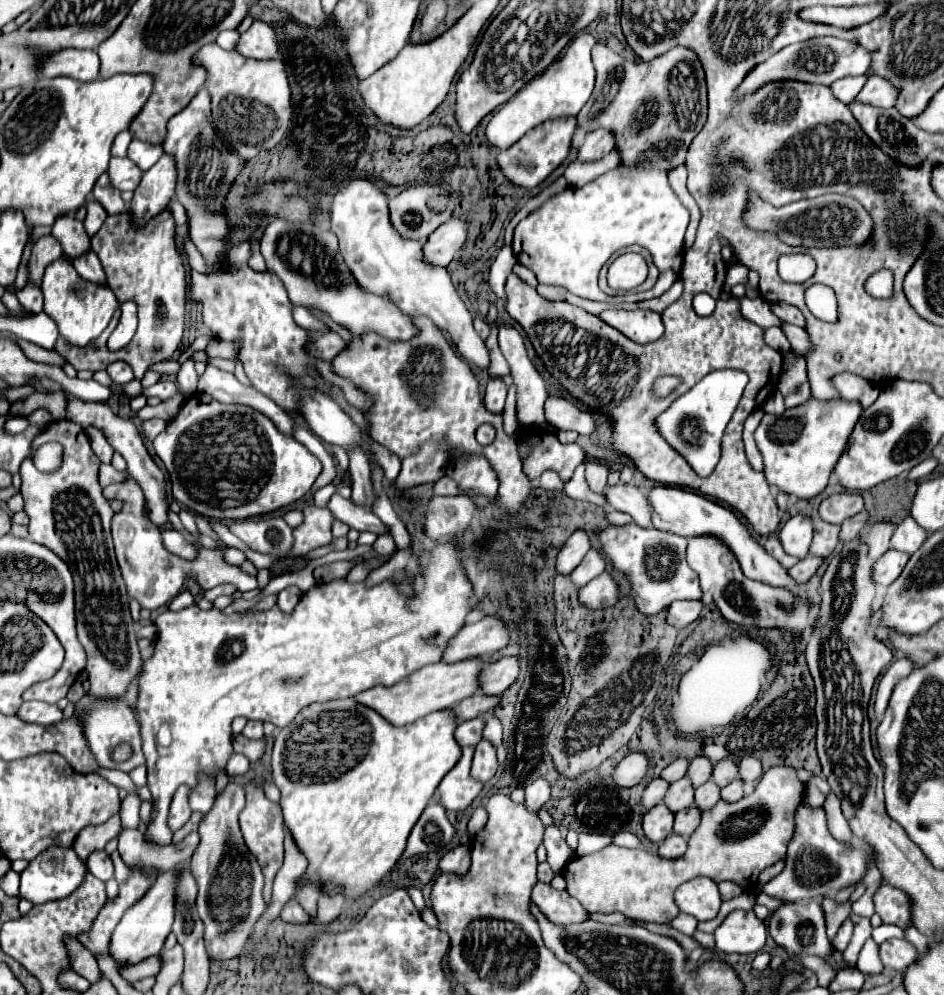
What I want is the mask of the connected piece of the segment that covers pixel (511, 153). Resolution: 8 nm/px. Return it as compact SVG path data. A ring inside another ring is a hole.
M577 117L549 119L549 121L533 127L529 133L525 133L515 145L501 151L497 155L497 163L511 183L523 185L525 189L533 189L541 181L545 181L551 175L551 171L555 171L567 159L567 155L571 151L571 139L573 139L577 127L579 127Z

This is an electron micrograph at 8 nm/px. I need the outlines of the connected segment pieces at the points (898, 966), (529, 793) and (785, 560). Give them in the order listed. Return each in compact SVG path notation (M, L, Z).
M891 939L879 945L879 957L883 967L891 967L895 971L903 971L907 969L917 957L917 949L905 941L905 939Z
M539 777L535 779L531 785L527 785L525 789L525 803L529 805L529 809L539 811L541 805L551 797L551 785L547 779Z
M773 535L773 537L769 537L767 541L765 541L765 551L769 553L769 555L773 555L781 565L785 565L787 569L789 567L793 567L799 559L797 557L791 557L791 555L787 555L785 553L785 549L783 549L783 545L781 545L781 541L779 541L779 537L777 535Z

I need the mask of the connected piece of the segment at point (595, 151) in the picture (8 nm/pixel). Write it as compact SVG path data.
M609 129L589 131L583 147L579 149L579 159L599 159L615 147L615 133Z

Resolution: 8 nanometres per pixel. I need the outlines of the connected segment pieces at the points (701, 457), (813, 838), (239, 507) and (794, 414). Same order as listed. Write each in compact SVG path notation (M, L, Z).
M735 369L713 371L685 395L675 399L669 409L665 409L655 419L655 427L659 435L691 465L691 469L699 477L709 477L721 457L721 439L723 431L741 399L743 387L747 385L747 377Z
M801 801L795 809L795 835L787 849L785 869L775 879L759 883L757 893L765 893L769 897L783 901L823 899L829 891L859 885L869 867L875 863L877 863L875 849L869 843L837 841L827 829L825 811L821 807L811 807L807 801Z
M197 395L185 399L179 415L167 425L165 433L153 441L153 447L171 475L173 497L187 509L221 521L247 519L287 507L301 499L321 473L321 461L295 437L279 433L273 421L263 413L245 405L225 405L219 401L201 403Z
M811 397L803 405L787 409L783 415L775 417L765 413L759 427L755 429L755 441L763 455L765 477L769 485L783 493L797 495L799 499L809 499L819 495L845 451L847 439L861 417L859 401L817 401Z

